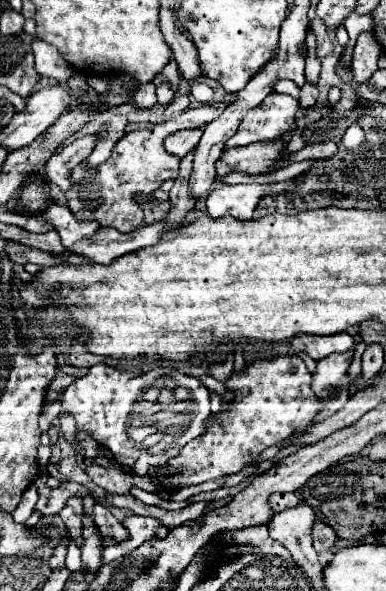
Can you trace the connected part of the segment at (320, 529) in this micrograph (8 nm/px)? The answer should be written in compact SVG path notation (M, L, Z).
M314 523L310 533L312 533L312 539L314 539L314 549L318 553L320 551L328 551L334 545L334 541L338 539L334 535L334 531L330 531L330 527L326 527L326 523Z

